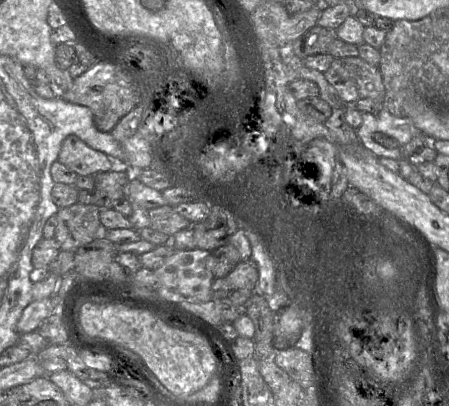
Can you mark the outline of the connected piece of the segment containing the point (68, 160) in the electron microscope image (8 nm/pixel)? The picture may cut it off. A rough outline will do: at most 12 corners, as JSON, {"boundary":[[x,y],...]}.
{"boundary":[[76,135],[64,139],[58,161],[79,176],[116,167]]}

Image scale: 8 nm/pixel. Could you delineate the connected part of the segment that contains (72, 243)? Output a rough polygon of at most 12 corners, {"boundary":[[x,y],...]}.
{"boundary":[[76,203],[56,214],[55,239],[75,252],[102,232],[100,209]]}

